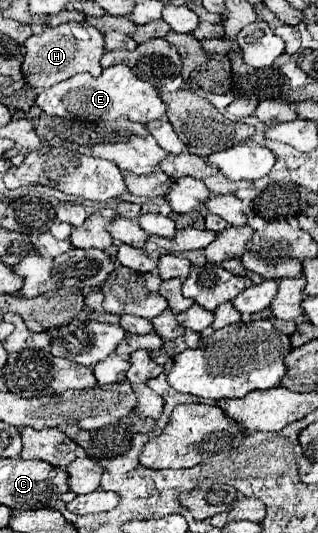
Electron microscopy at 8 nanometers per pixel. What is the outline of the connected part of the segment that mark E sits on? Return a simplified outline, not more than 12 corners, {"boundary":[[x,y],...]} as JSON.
{"boundary":[[127,64],[77,74],[41,92],[49,116],[149,124],[161,92]]}

